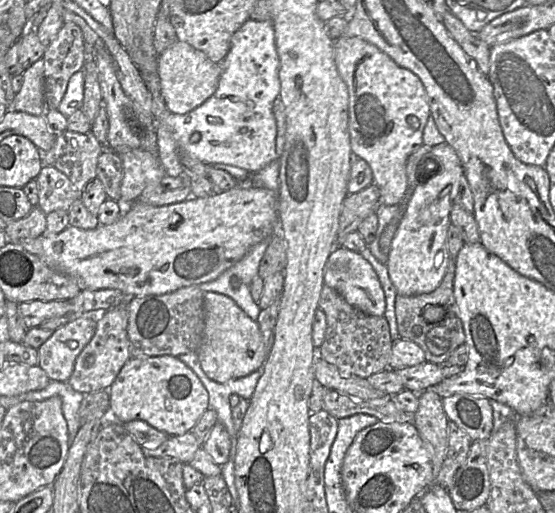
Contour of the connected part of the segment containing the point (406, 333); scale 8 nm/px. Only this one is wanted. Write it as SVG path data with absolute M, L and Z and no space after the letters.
M450 223L447 232L449 251L446 273L439 286L431 293L403 296L397 294L395 314L400 338L415 342L423 350L426 361L438 365L445 364L448 357L465 343L465 333L454 298L454 277L457 255L464 245L459 229Z

